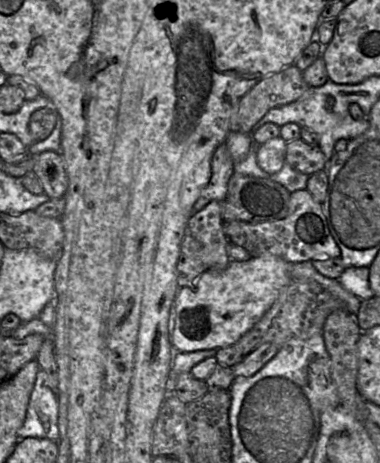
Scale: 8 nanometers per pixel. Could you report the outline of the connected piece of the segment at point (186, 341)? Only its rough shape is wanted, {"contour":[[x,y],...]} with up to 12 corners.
{"contour":[[265,254],[178,289],[175,351],[237,342],[290,283]]}

